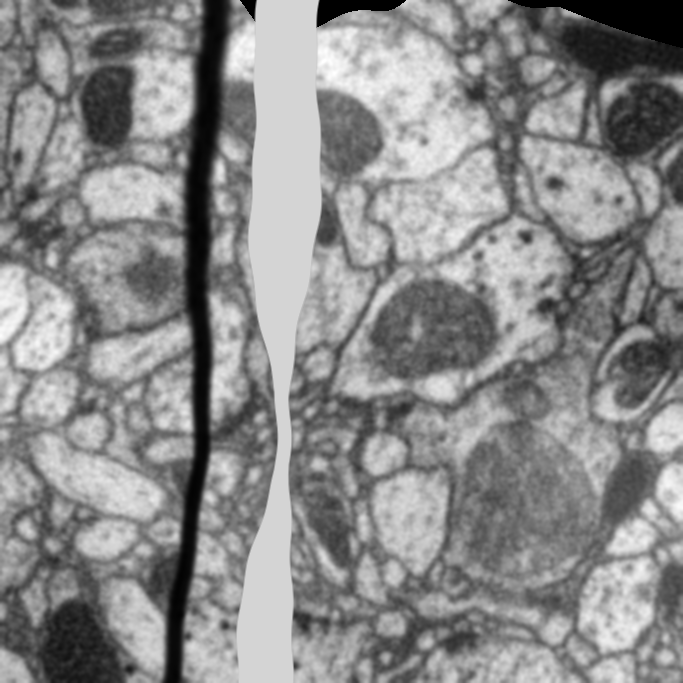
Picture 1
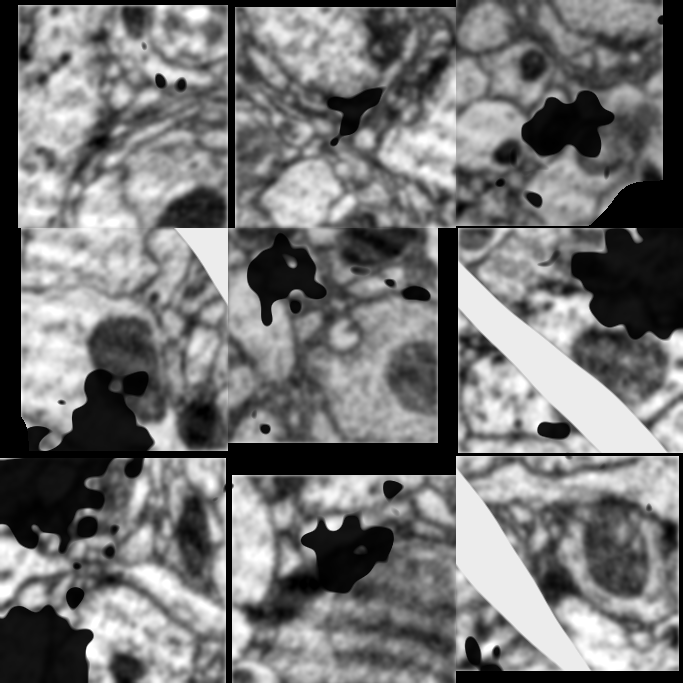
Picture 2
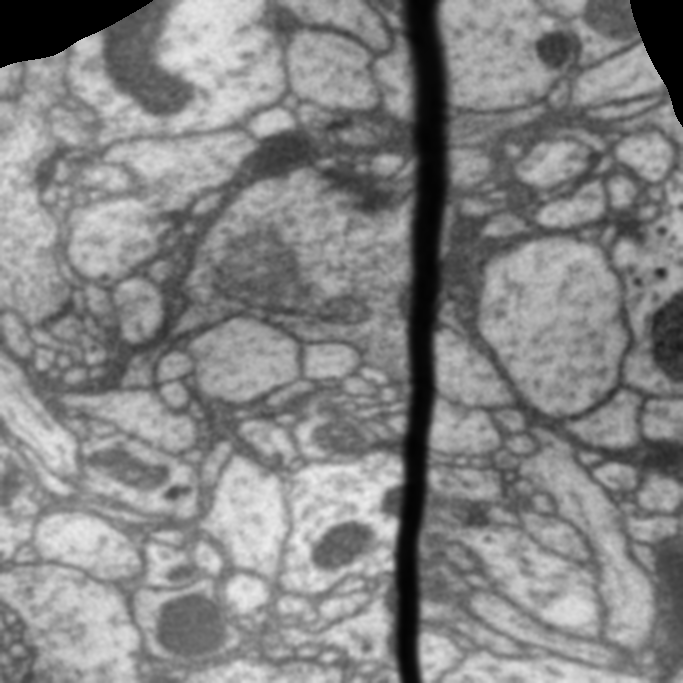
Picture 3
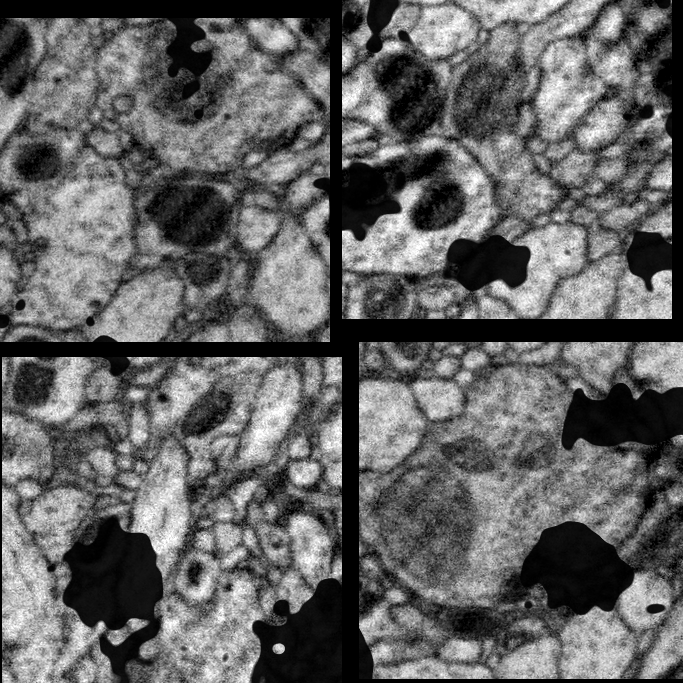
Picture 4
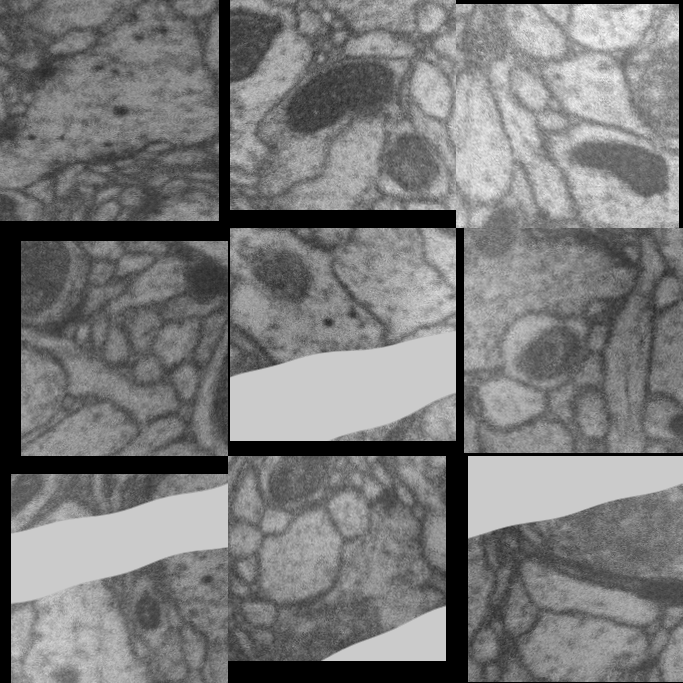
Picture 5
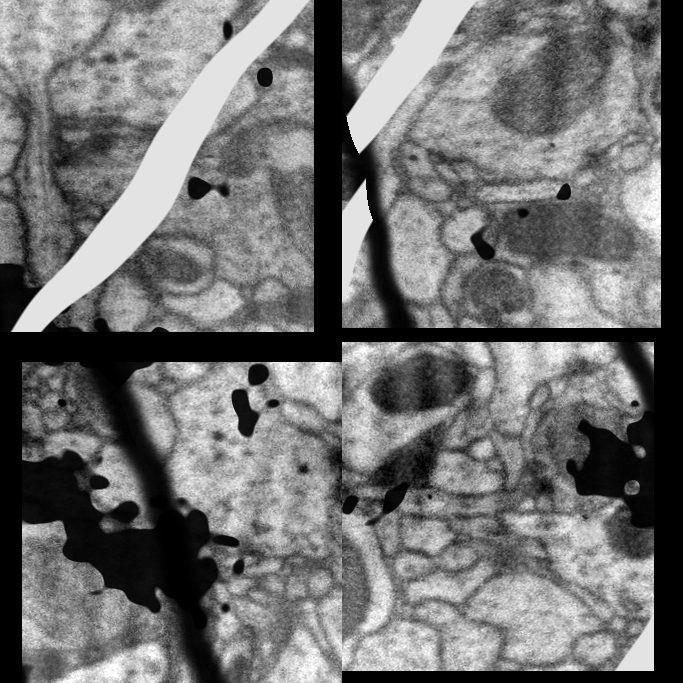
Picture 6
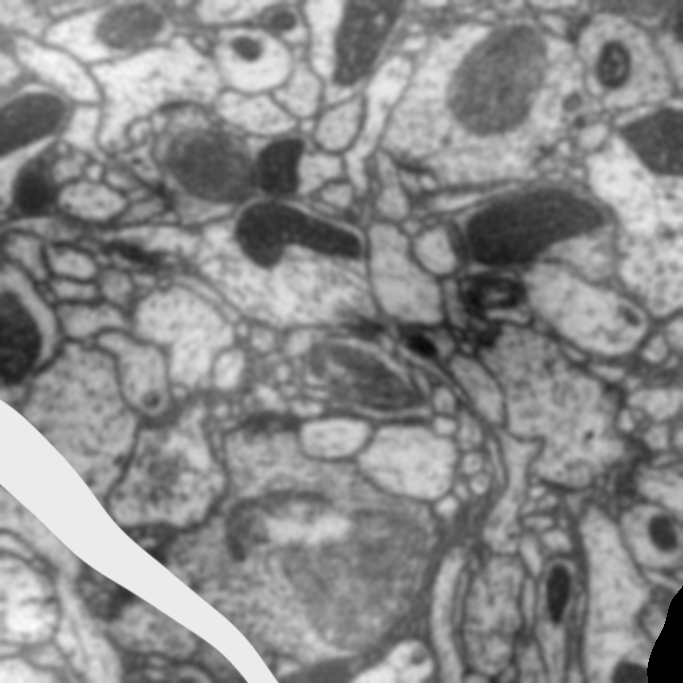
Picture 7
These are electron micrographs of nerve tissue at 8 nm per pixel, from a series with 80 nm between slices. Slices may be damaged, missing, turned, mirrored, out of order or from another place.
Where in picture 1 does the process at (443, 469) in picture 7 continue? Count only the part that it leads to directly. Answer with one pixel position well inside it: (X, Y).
(413, 511)

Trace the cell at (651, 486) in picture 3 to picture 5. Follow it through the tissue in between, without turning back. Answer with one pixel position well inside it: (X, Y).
(211, 329)

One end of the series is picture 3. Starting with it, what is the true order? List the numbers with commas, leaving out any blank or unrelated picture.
3, 4, 7, 6, 5, 2, 1

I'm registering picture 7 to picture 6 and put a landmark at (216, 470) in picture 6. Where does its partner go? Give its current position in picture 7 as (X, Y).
(530, 414)

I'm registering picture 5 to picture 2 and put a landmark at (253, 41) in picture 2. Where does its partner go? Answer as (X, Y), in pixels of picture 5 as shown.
(497, 593)

